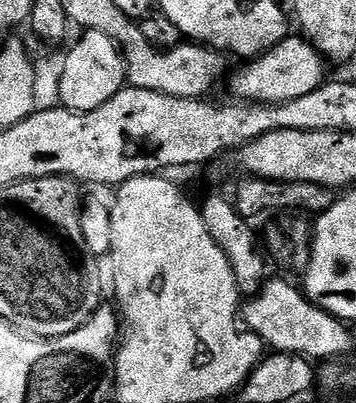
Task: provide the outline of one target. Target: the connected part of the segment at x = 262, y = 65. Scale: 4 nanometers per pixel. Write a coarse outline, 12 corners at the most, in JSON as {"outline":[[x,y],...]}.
{"outline":[[296,34],[232,76],[233,97],[285,104],[318,90],[325,57]]}

